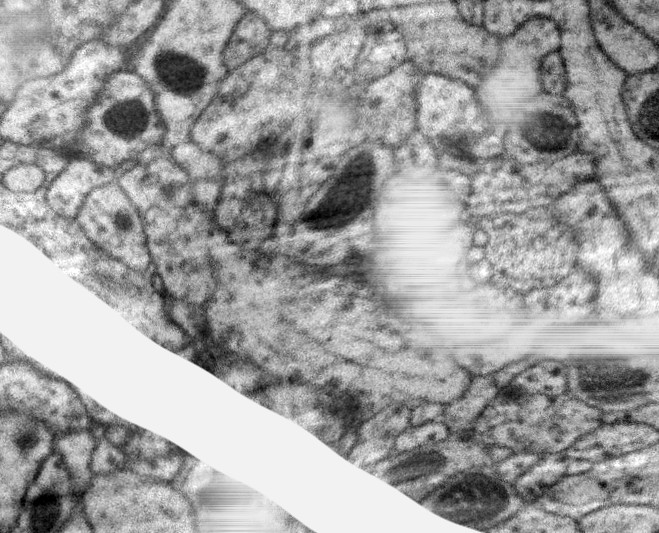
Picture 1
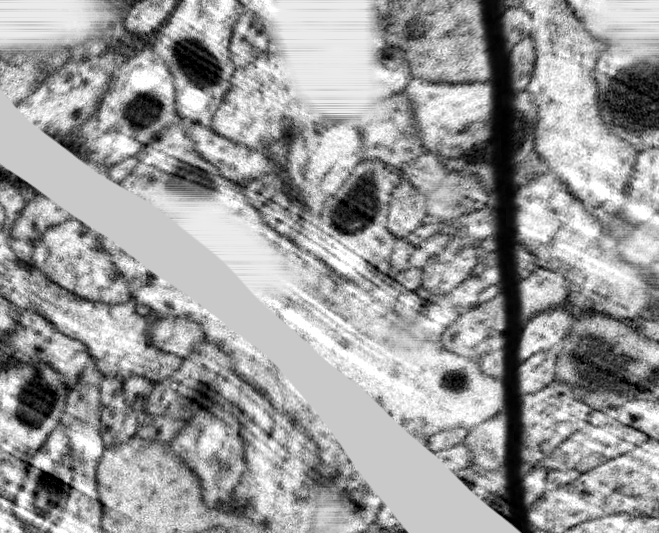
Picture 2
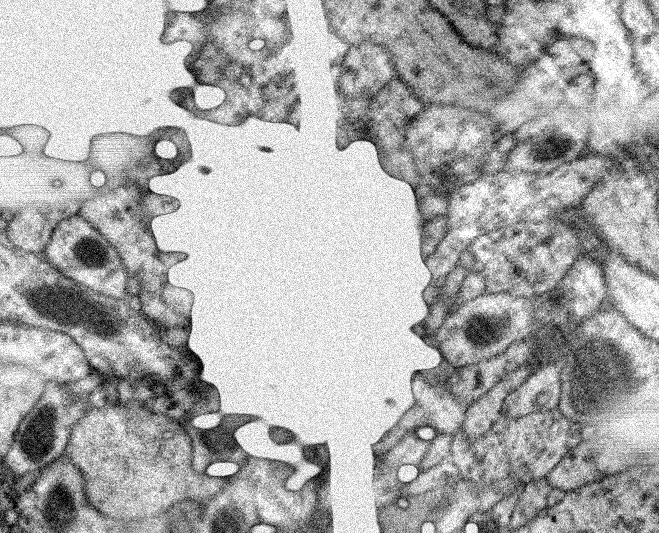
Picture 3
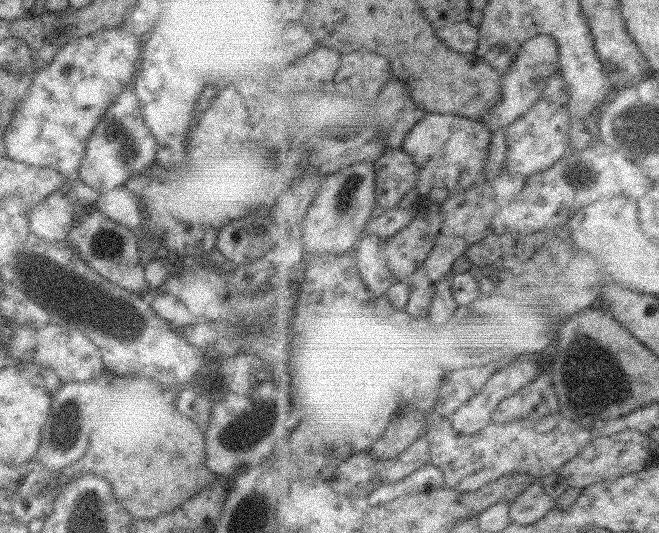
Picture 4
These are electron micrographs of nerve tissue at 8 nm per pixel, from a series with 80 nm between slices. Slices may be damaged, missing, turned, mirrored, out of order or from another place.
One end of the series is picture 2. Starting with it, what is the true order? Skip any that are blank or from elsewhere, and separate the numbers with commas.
2, 1, 3, 4

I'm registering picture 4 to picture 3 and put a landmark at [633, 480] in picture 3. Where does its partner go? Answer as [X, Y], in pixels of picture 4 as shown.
[658, 475]

